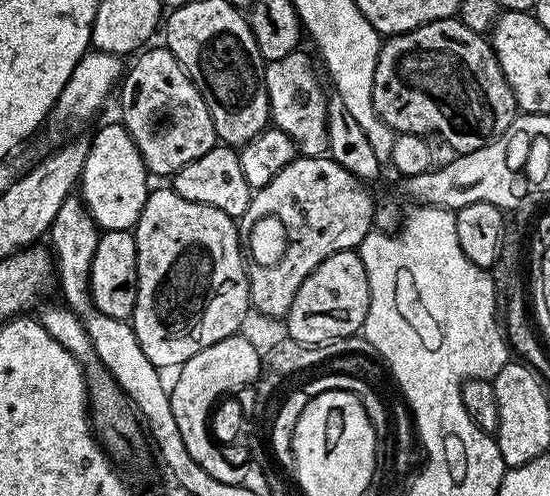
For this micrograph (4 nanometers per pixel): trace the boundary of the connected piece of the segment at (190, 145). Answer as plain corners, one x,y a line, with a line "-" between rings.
165,47
149,49
137,54
138,62
131,69
129,66
120,82
120,121
132,135
147,170
155,178
169,178
178,173
180,167
192,163
192,159
208,155
208,151
219,144
219,139
212,127
212,115
208,115
208,107
200,91
182,70
182,64

